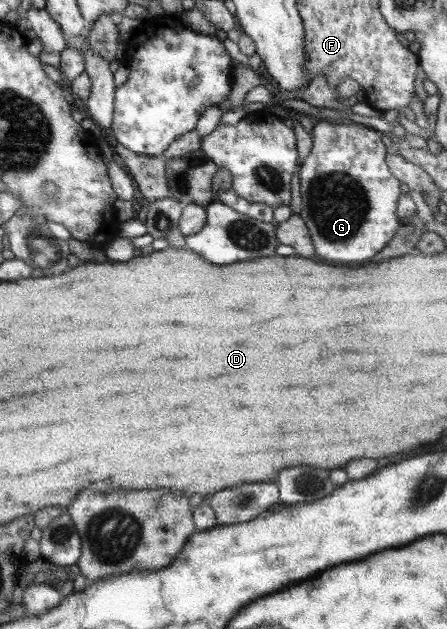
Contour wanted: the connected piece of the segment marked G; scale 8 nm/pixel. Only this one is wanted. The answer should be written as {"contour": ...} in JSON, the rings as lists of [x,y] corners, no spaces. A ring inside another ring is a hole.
{"contour":[[[311,114],[313,121],[312,134],[313,134],[313,147],[306,156],[304,163],[302,164],[302,170],[300,170],[300,190],[302,198],[302,210],[299,213],[300,218],[304,220],[306,226],[310,228],[310,236],[312,236],[312,242],[314,242],[315,251],[320,258],[326,258],[326,260],[334,260],[334,262],[346,262],[346,264],[360,264],[364,260],[370,260],[374,254],[380,253],[382,249],[390,244],[397,233],[399,232],[400,220],[396,216],[396,206],[398,206],[398,196],[400,196],[400,182],[393,175],[393,172],[388,170],[386,164],[386,146],[382,144],[378,132],[370,130],[370,128],[364,128],[364,125],[360,124],[345,124],[345,123],[331,123],[326,119],[315,118]]]}

